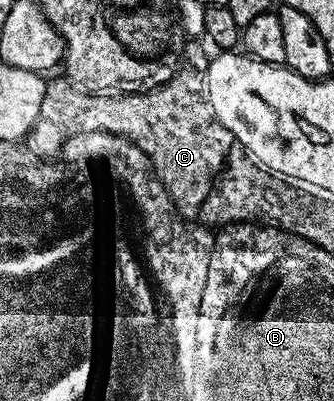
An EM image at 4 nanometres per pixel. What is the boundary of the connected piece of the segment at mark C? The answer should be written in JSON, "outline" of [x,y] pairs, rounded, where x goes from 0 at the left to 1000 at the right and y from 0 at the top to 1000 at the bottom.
{"outline":[[[584,137],[572,160],[539,165],[491,217],[425,232],[356,232],[341,242],[243,227],[189,192],[153,197],[138,209],[132,252],[87,334],[90,352],[105,354],[102,384],[117,392],[174,389],[201,349],[243,332],[323,327],[368,337],[437,382],[467,439],[539,519],[605,516],[677,409],[680,387],[698,374],[686,322],[662,312],[614,244],[623,155],[623,140]]]}

